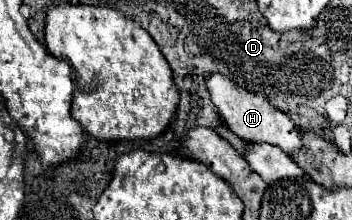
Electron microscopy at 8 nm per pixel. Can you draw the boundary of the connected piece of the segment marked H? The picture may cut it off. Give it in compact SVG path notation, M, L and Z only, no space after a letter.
M212 74L206 80L208 92L212 96L212 102L216 104L216 108L220 110L224 124L242 140L246 142L268 142L274 144L278 148L282 148L286 154L298 152L302 148L302 134L296 128L296 124L280 110L276 110L266 98L252 94L240 86L234 86L228 78L220 76L220 74Z

